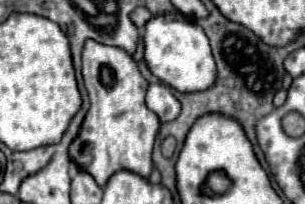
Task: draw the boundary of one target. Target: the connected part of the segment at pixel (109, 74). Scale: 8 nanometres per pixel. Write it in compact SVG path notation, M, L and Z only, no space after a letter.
M87 39L83 47L83 81L91 99L91 109L79 135L69 147L71 159L81 169L89 171L99 185L105 185L107 179L119 169L129 169L141 177L149 177L153 165L153 143L161 121L145 105L147 81L139 73L133 57L121 47Z

